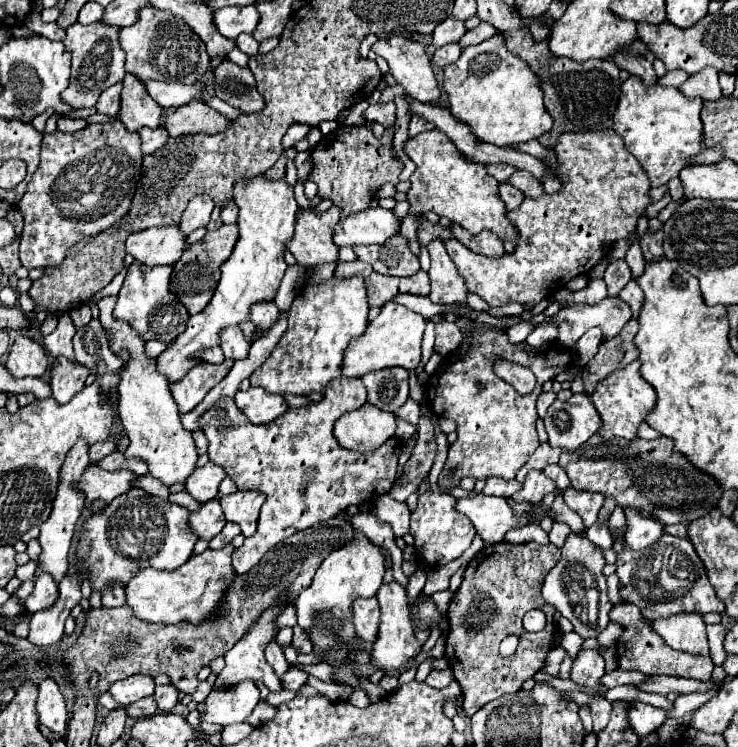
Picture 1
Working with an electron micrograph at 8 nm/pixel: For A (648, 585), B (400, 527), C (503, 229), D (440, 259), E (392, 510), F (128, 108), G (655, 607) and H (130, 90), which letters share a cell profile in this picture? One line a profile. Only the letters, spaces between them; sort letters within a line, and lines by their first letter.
A G
B E
C
D
F H

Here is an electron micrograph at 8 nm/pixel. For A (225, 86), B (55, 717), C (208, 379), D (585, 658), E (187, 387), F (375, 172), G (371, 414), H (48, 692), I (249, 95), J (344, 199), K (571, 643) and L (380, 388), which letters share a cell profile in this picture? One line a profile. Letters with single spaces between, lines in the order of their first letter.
A I
B H
C E
D
F J
G
K
L

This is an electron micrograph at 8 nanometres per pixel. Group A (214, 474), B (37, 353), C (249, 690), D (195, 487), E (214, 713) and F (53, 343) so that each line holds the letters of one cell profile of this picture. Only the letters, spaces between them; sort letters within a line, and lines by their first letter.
A D
B
C E
F

